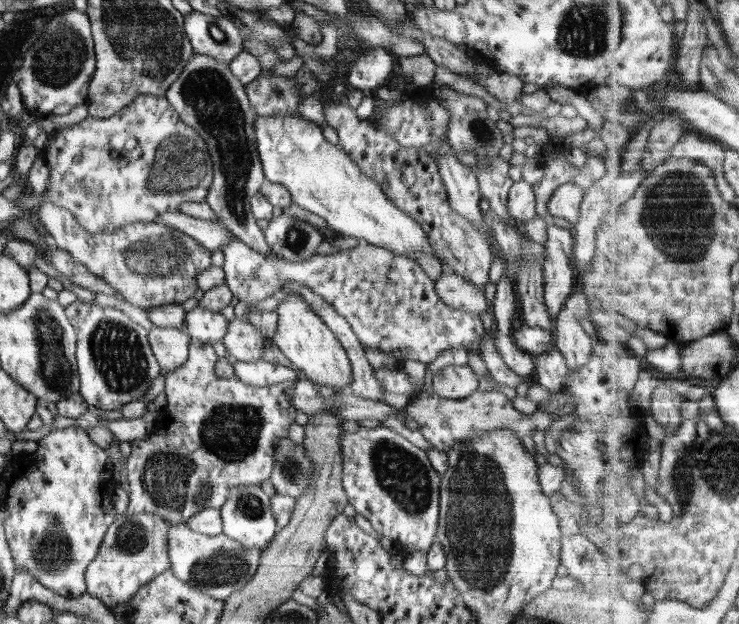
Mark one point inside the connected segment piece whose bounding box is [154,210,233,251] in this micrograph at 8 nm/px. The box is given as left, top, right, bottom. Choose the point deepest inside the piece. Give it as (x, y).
(212, 234)

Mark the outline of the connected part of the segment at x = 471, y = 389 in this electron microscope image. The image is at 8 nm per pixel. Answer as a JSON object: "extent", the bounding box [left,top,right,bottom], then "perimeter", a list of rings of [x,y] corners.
{"extent":[433,365,479,400],"perimeter":[[[468,365],[448,366],[434,375],[433,381],[434,395],[458,400],[470,397],[477,391],[479,376]]]}

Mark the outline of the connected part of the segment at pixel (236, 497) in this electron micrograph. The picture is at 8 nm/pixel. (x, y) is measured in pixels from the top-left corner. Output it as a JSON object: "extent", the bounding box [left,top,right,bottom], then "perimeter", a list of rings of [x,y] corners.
{"extent":[219,484,279,551],"perimeter":[[[241,484],[230,489],[230,495],[219,508],[223,522],[223,533],[239,542],[244,548],[258,548],[260,551],[269,545],[279,530],[271,512],[271,500],[262,488],[252,484]]]}

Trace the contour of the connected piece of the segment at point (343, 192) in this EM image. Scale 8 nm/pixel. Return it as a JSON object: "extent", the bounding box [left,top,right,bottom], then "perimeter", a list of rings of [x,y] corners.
{"extent":[254,113,438,260],"perimeter":[[[274,113],[267,117],[258,115],[254,128],[266,180],[285,186],[294,204],[323,218],[340,235],[355,236],[362,243],[414,260],[414,250],[430,252],[438,258],[422,227],[402,212],[374,180],[361,172],[340,145],[326,141],[318,123],[296,115]]]}

